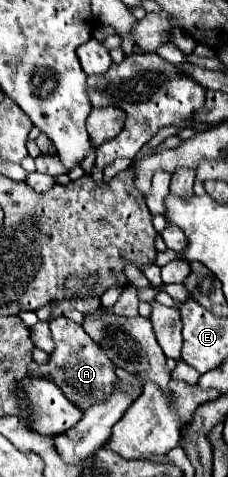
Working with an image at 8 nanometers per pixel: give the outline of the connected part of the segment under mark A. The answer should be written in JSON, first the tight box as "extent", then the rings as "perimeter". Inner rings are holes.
{"extent":[50,316,118,410],"perimeter":[[[58,316],[50,322],[50,332],[56,342],[56,350],[50,354],[50,360],[60,366],[56,372],[50,374],[54,384],[58,384],[58,388],[66,396],[70,396],[70,400],[74,404],[78,404],[78,408],[82,408],[82,410],[90,408],[92,404],[96,404],[104,396],[108,396],[112,392],[114,384],[118,382],[118,378],[114,374],[112,362],[102,354],[102,350],[96,344],[92,344],[90,336],[86,336],[82,326],[64,316]]]}

